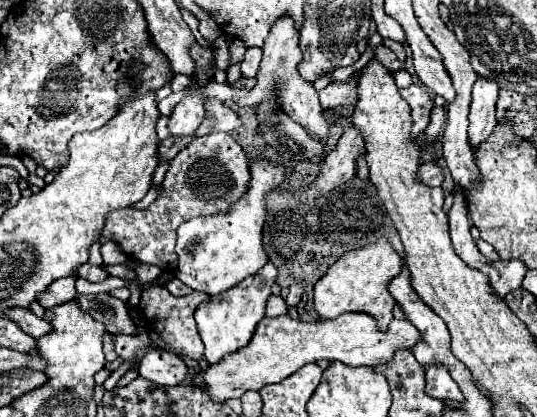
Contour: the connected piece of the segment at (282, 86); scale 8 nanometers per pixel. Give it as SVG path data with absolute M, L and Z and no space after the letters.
M281 18L281 22L277 22L277 26L273 26L273 30L269 32L269 38L265 40L263 60L261 60L261 66L259 66L259 72L257 72L255 88L247 96L233 98L233 100L241 106L249 106L249 104L257 106L257 102L261 102L263 98L275 96L277 104L281 106L281 110L285 110L285 114L289 118L299 122L311 136L315 136L319 140L327 140L329 122L323 118L323 108L319 104L317 90L313 88L311 82L305 82L297 72L299 60L301 60L299 32L293 30L293 22L289 22L289 18Z

